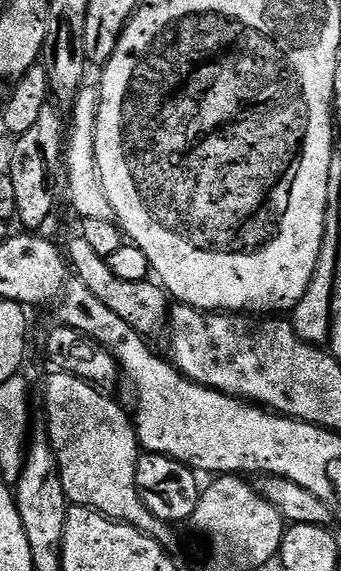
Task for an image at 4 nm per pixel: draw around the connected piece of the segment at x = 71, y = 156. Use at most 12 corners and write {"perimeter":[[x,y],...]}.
{"perimeter":[[99,88],[69,114],[65,176],[80,219],[115,221],[95,155]]}

